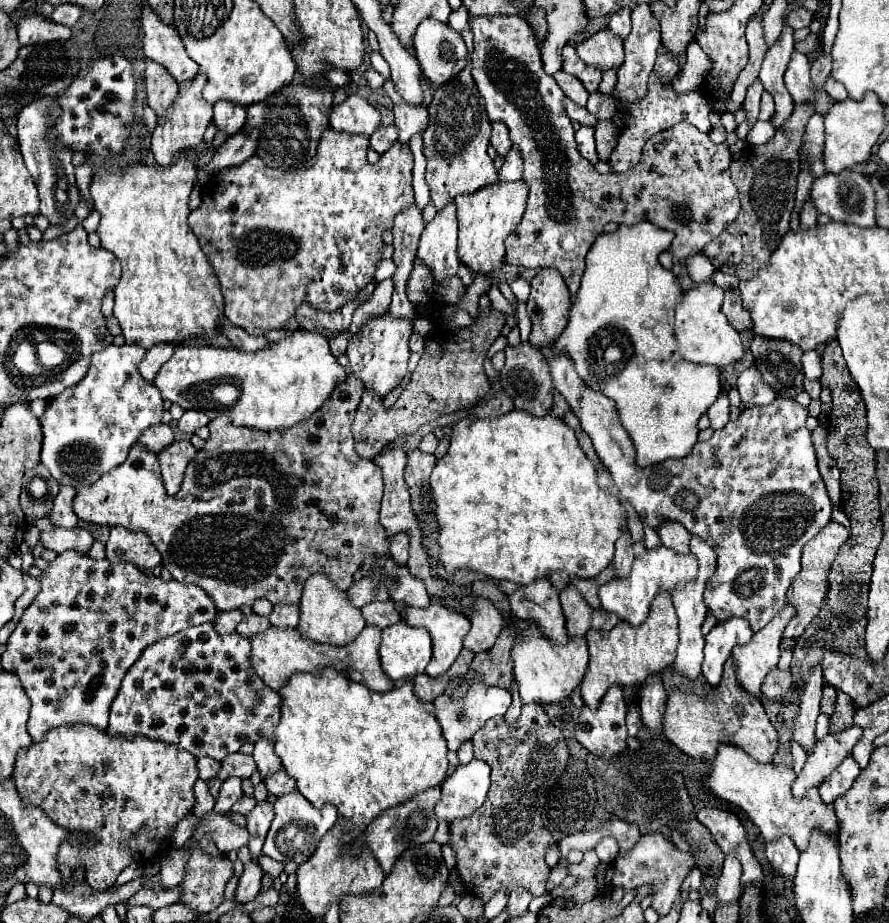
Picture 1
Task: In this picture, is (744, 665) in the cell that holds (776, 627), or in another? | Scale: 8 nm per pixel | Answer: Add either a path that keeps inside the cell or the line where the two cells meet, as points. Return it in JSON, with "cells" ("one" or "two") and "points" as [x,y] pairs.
{"cells":"one","points":[[746,665]]}

